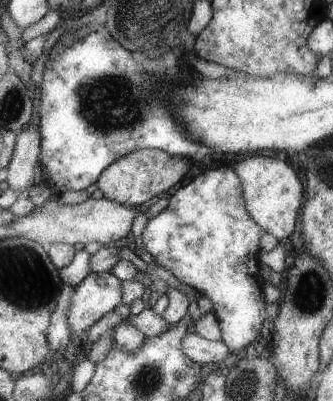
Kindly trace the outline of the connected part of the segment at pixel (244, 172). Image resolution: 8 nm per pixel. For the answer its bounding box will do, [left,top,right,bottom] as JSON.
[234,155,305,241]

